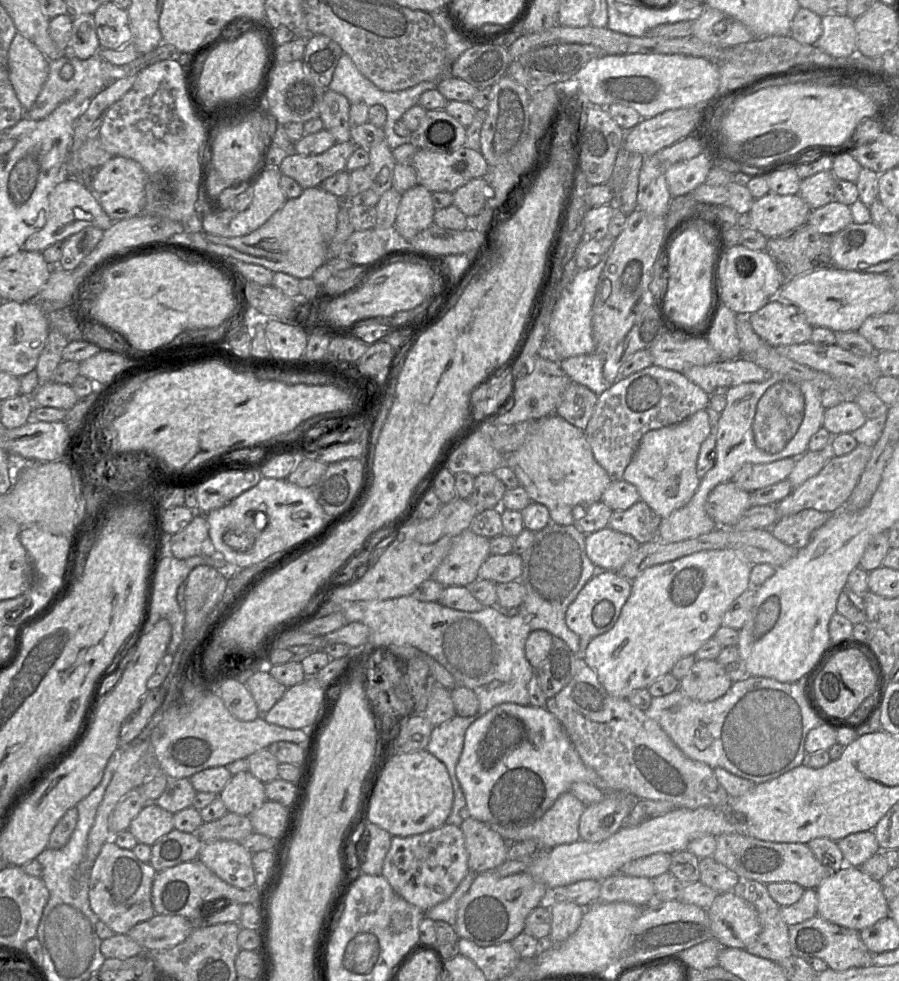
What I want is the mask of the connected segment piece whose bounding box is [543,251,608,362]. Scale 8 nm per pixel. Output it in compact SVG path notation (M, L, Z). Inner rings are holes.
M608 251L597 265L585 270L578 270L571 282L561 288L547 327L543 355L548 355L560 362L572 356L596 351L592 334L592 305L596 286L607 259Z

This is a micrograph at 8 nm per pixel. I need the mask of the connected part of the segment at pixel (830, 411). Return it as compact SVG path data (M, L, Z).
M843 399L838 405L827 408L824 412L823 427L831 435L852 433L860 428L867 418L853 399Z

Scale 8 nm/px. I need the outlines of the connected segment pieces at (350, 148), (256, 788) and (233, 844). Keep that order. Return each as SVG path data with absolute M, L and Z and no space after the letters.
M352 140L335 143L317 155L300 155L289 151L279 166L282 175L294 179L302 189L320 186L328 177L346 170L346 163L355 150Z
M241 771L232 775L219 798L229 812L248 816L267 800L265 784L249 771Z
M217 840L204 842L197 859L227 883L248 889L255 887L252 856L238 841Z

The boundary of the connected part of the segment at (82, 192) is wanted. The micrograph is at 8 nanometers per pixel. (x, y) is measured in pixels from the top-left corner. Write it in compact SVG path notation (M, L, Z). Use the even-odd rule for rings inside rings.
M68 177L57 184L50 193L47 222L41 230L27 238L23 249L30 252L43 252L51 245L65 241L86 227L96 227L105 231L113 223L84 182Z

